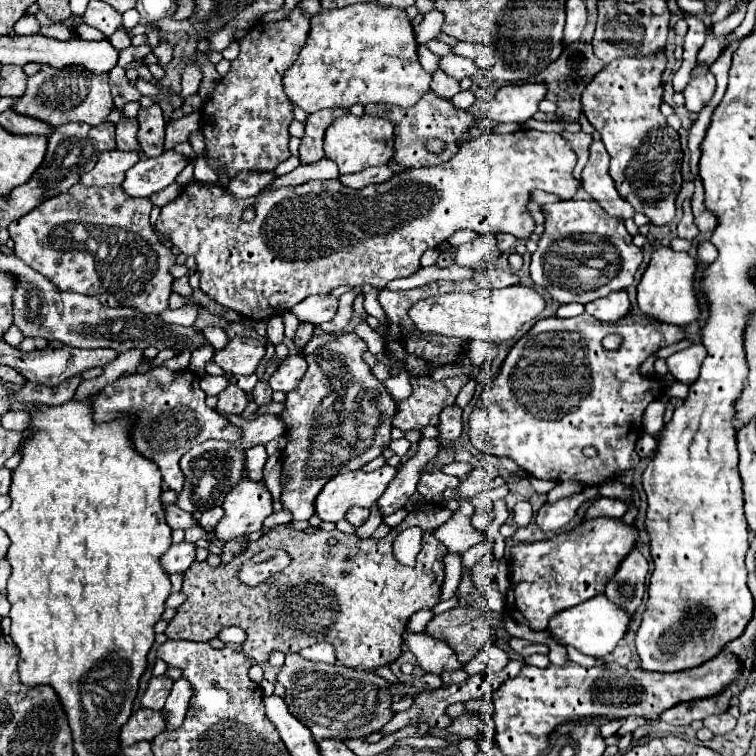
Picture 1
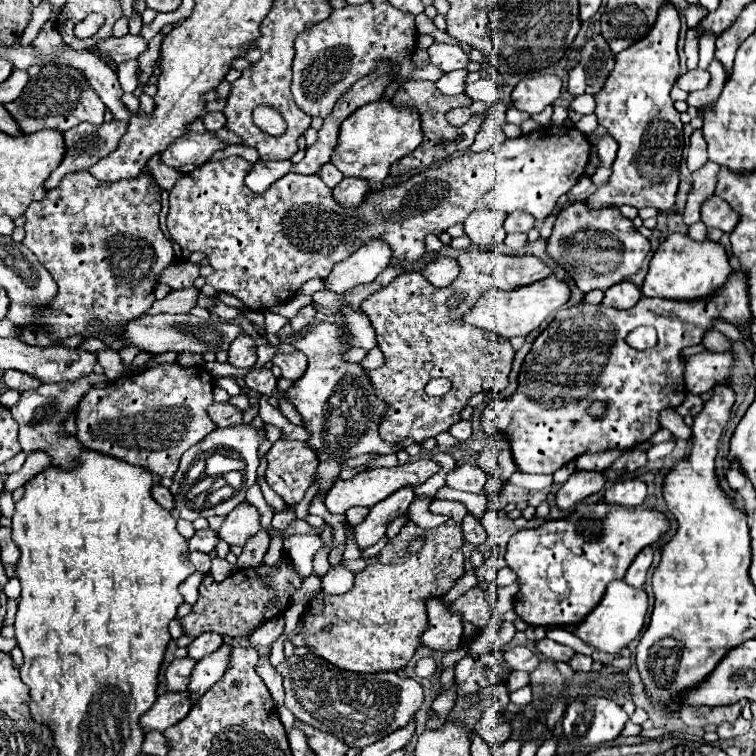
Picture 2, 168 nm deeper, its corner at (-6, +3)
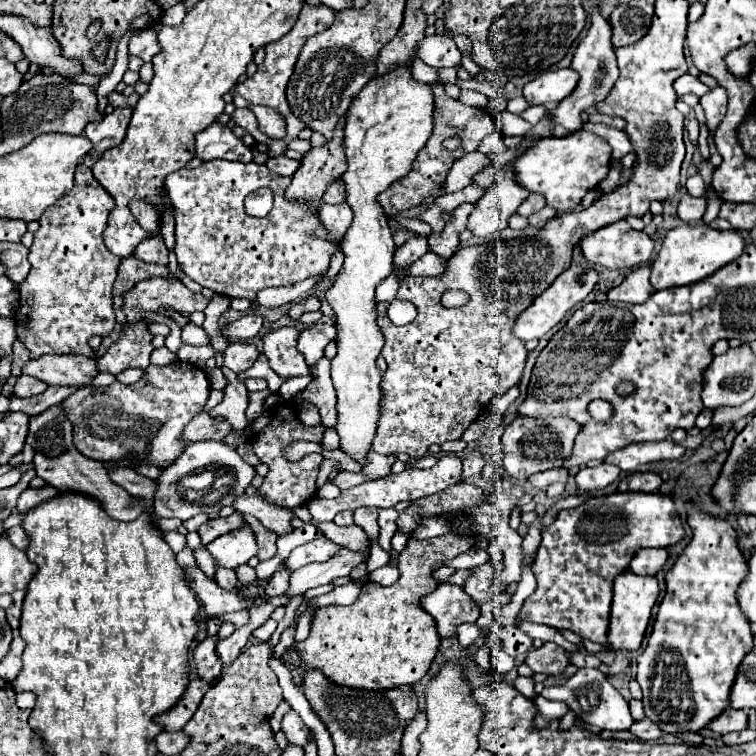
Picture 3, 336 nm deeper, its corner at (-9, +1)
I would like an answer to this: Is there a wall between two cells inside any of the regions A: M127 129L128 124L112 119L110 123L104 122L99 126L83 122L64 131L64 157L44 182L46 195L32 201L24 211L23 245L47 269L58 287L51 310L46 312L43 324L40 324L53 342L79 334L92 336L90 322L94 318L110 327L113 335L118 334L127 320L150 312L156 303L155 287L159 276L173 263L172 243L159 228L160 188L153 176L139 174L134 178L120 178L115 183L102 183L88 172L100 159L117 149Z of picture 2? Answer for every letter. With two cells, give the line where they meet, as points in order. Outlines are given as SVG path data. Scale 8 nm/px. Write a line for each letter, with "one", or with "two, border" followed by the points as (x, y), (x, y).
A: two, border (87, 170), (76, 170), (67, 174), (57, 186), (46, 191)

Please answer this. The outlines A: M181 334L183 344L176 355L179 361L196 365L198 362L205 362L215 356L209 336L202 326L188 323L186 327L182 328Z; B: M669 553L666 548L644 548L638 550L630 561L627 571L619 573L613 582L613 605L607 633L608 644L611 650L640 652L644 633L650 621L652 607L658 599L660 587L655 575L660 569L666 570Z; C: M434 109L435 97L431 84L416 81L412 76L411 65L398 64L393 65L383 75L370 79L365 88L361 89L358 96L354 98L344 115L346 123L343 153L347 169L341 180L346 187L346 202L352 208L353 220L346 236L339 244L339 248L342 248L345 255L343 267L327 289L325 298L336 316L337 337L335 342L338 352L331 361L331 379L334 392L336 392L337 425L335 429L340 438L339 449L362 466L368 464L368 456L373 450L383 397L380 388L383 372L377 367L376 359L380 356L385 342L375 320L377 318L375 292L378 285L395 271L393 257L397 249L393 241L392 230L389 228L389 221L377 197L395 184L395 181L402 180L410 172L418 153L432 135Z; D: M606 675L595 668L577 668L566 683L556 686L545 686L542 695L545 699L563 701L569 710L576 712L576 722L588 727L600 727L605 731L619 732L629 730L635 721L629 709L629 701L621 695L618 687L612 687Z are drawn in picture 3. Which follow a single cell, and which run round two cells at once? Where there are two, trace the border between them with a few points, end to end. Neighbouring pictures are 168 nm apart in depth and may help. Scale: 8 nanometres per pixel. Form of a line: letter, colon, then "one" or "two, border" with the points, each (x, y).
A: two, border (183, 343), (193, 345), (210, 344)
B: two, border (629, 567), (638, 574), (654, 575)
C: one
D: one

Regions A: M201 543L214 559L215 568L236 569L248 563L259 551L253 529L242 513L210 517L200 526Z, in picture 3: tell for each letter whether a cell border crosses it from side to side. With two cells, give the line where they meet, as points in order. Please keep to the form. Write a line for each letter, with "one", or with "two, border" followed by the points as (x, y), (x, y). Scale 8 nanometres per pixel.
A: two, border (248, 527), (225, 532), (205, 546)

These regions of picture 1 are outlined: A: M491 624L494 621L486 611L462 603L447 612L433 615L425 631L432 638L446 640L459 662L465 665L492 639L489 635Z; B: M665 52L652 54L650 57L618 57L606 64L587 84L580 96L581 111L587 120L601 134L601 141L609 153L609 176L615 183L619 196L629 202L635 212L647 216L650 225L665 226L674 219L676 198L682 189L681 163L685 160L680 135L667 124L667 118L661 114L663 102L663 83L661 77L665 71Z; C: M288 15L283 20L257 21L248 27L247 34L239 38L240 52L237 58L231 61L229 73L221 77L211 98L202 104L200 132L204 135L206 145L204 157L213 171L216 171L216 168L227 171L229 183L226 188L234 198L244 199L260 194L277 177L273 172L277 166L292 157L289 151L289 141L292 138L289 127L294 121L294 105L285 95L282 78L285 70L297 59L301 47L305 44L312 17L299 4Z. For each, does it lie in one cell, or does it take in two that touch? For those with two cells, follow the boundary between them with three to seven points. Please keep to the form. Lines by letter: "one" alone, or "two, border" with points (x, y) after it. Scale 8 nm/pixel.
A: one
B: one
C: two, border (272, 171), (252, 172), (240, 170), (229, 179)

